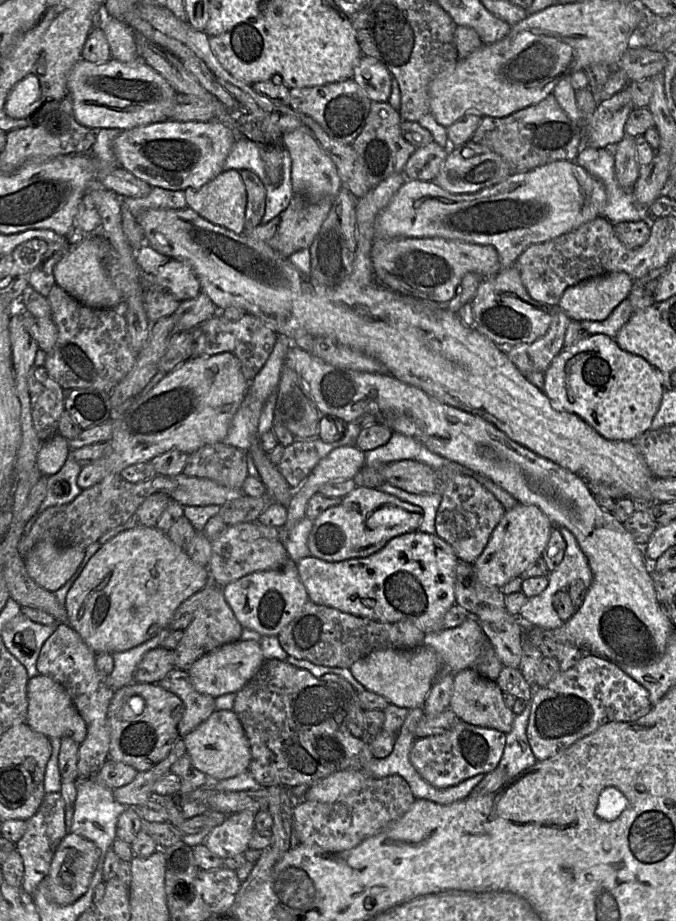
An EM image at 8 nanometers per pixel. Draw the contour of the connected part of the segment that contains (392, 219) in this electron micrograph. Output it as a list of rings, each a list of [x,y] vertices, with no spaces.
[[[568,160],[554,161],[529,171],[513,172],[505,180],[474,193],[452,194],[433,181],[420,181],[409,179],[400,187],[400,189],[395,193],[395,195],[392,197],[387,206],[384,207],[378,214],[375,226],[375,238],[381,237],[384,239],[392,239],[399,237],[408,238],[439,237],[449,240],[459,240],[472,244],[493,246],[498,253],[501,271],[506,269],[510,265],[513,265],[518,256],[530,245],[544,242],[554,237],[557,237],[567,231],[570,231],[584,223],[587,223],[595,219],[598,216],[602,216],[602,211],[606,205],[606,200],[607,194],[604,184],[599,179],[592,176],[586,169],[584,169],[575,161]]]

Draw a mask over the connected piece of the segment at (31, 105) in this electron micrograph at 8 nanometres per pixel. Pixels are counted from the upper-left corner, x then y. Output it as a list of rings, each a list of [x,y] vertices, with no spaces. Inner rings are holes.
[[[28,76],[17,83],[5,102],[5,111],[11,118],[26,118],[42,106],[41,88],[36,77]]]

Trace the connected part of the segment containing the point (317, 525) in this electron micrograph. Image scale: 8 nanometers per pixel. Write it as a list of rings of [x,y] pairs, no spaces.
[[[356,487],[339,505],[329,507],[313,521],[308,548],[311,556],[331,562],[366,557],[395,536],[418,530],[422,516],[422,508],[392,494],[377,488]]]

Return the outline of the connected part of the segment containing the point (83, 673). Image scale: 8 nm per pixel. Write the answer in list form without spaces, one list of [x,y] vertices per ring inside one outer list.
[[[61,623],[46,640],[37,660],[37,669],[40,674],[52,677],[67,689],[84,719],[87,735],[79,746],[77,768],[79,779],[93,777],[109,758],[111,729],[107,713],[115,692],[110,686],[109,677],[98,671],[95,652],[68,623]]]

